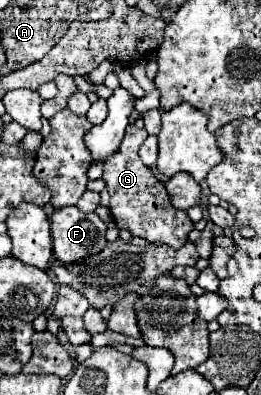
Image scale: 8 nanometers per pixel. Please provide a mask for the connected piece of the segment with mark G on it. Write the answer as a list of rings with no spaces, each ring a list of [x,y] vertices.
[[[130,124],[126,128],[126,136],[122,140],[120,152],[110,156],[110,160],[106,160],[104,164],[102,180],[106,182],[106,190],[110,192],[110,212],[114,216],[116,226],[128,228],[132,236],[138,236],[156,244],[166,244],[178,250],[188,240],[188,232],[194,228],[194,224],[186,212],[176,210],[170,204],[170,196],[166,196],[164,184],[158,182],[152,170],[140,160],[138,148],[146,140],[146,136],[148,132],[144,128],[136,128],[134,124]]]

